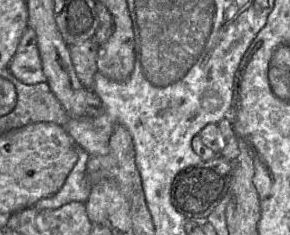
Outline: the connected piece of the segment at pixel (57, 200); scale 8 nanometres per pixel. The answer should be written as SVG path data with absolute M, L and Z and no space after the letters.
M77 148L78 159L68 174L61 189L54 195L40 199L34 207L37 209L56 209L73 201L87 202L90 183L87 176L89 154Z

